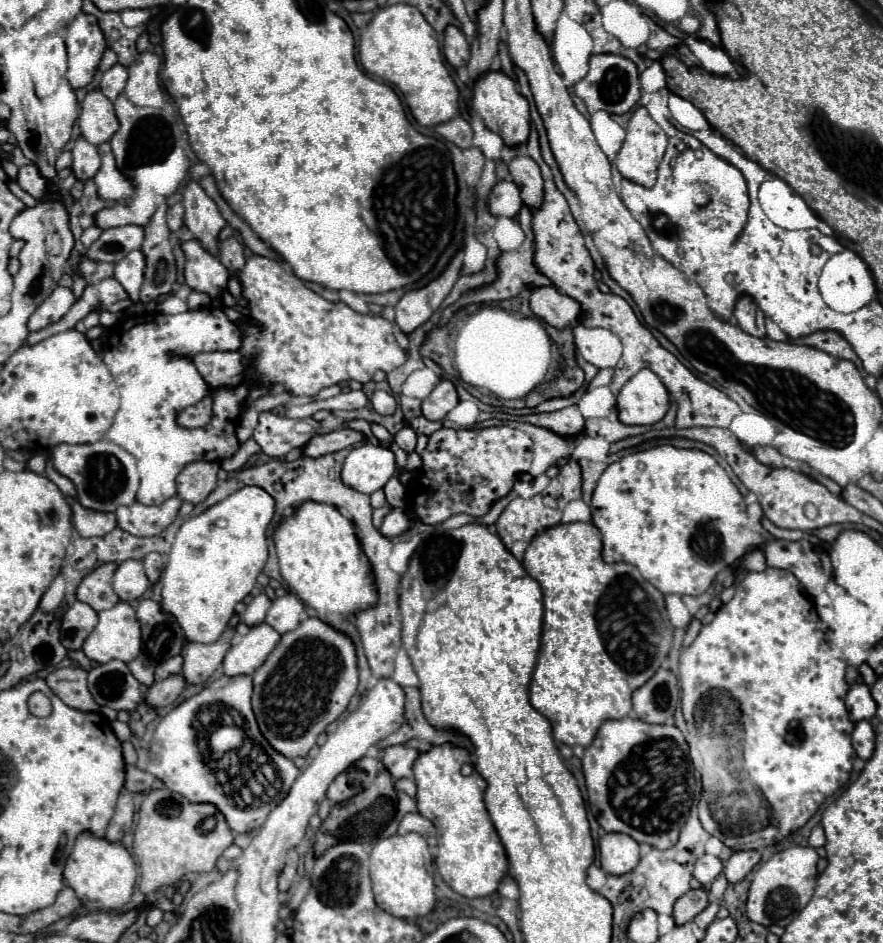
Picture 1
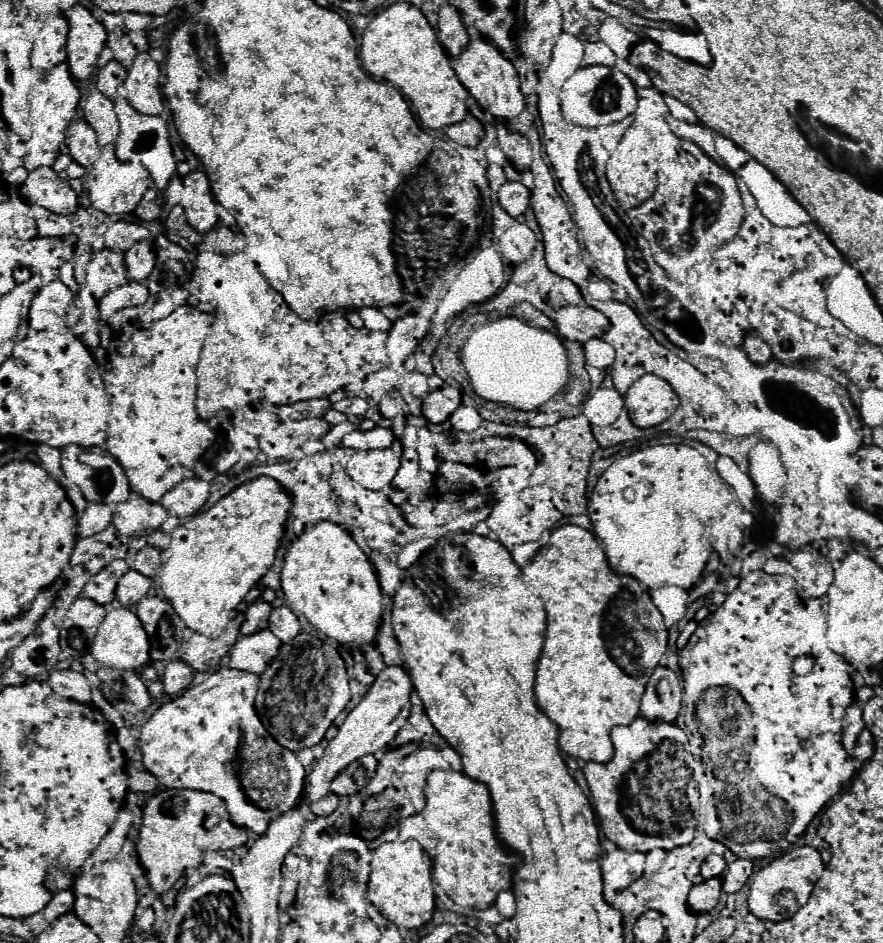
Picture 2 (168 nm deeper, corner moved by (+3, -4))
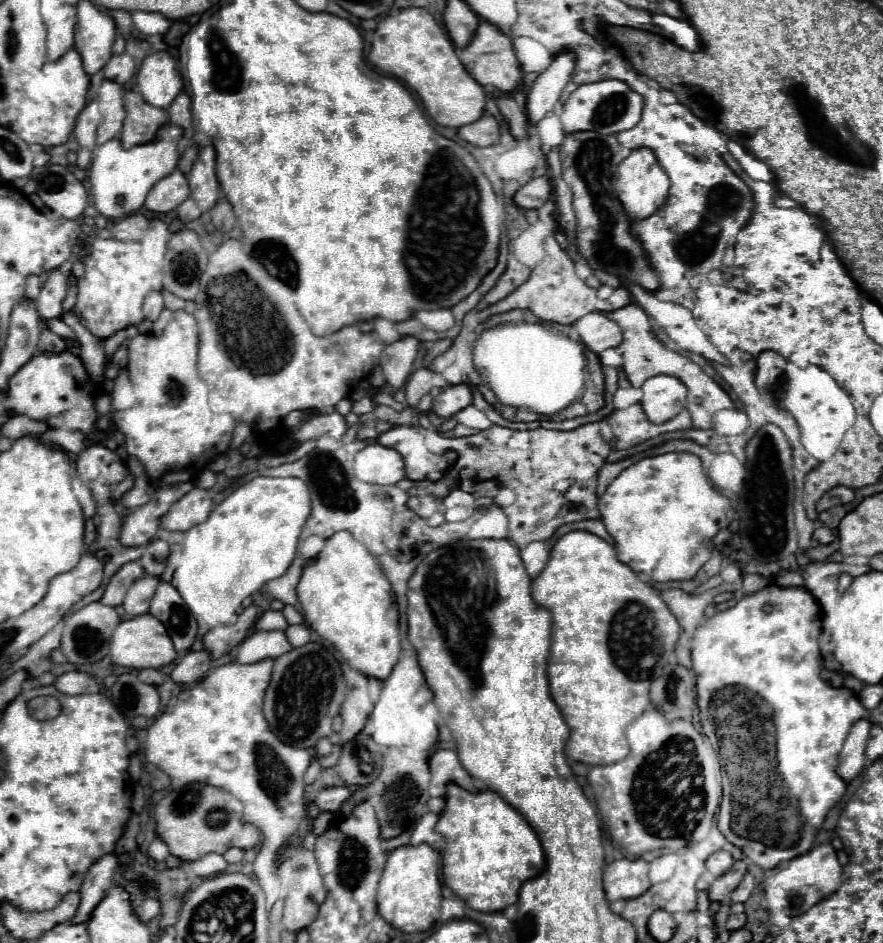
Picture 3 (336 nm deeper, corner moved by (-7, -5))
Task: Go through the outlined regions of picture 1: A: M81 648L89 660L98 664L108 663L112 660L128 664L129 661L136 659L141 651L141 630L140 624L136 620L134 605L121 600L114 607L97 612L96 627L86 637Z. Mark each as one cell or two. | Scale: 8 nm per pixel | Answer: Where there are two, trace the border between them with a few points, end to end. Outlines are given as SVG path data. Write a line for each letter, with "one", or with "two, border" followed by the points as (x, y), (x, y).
A: one

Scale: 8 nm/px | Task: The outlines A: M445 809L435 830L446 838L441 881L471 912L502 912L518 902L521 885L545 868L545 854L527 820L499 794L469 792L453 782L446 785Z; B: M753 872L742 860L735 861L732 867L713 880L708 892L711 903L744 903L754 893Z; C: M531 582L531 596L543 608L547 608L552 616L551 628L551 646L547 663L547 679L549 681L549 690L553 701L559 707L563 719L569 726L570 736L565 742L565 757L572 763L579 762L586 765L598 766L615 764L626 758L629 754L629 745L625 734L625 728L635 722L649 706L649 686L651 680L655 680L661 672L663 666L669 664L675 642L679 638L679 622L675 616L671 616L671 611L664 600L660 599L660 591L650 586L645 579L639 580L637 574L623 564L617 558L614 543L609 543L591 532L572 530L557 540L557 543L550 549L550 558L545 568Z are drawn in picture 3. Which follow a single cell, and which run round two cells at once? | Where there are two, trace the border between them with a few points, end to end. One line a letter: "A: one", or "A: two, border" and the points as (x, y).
A: one
B: two, border (749, 870), (730, 893), (729, 901)
C: one

